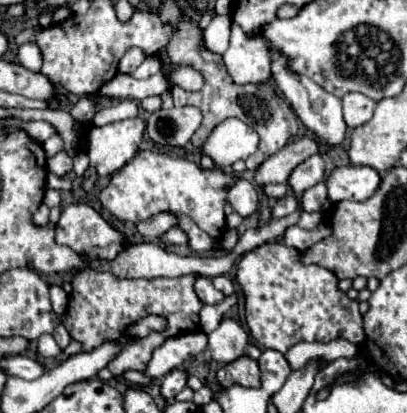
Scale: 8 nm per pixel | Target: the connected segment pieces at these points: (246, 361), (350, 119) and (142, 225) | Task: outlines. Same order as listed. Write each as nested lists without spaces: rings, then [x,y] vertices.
[[[243,356],[243,358],[237,358],[235,362],[223,366],[217,372],[217,380],[223,388],[229,388],[233,384],[239,384],[245,388],[255,388],[255,386],[259,386],[259,366],[249,356]]]
[[[349,92],[343,98],[343,118],[349,128],[357,128],[371,120],[373,110],[375,110],[375,100],[361,92]]]
[[[161,212],[145,222],[139,222],[137,232],[141,236],[147,236],[147,238],[157,238],[175,226],[177,226],[177,216],[173,212]]]

